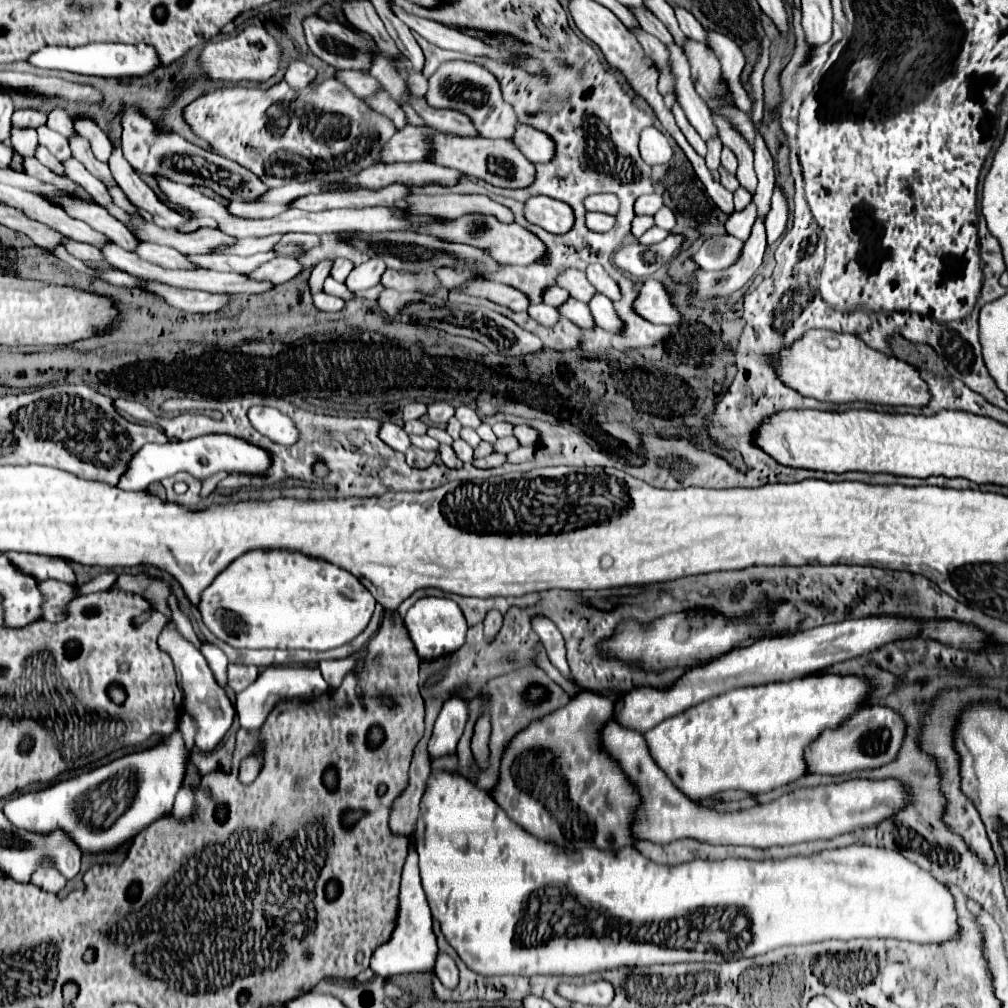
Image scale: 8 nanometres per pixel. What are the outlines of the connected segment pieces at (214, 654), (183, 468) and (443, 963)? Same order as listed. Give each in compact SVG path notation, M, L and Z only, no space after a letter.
M206 640L200 644L200 652L204 654L204 658L206 658L206 662L208 662L208 666L210 666L212 674L214 674L214 678L218 682L218 686L222 686L226 690L228 688L226 686L226 682L228 682L228 676L226 676L228 660L226 660L224 652L218 646L214 646L212 642L206 642Z
M206 434L206 436L198 436L186 442L168 442L168 444L144 444L128 462L130 466L126 468L126 472L120 476L118 488L120 490L130 490L130 492L138 492L138 490L146 490L148 484L164 480L168 476L168 472L188 472L192 474L196 480L204 482L206 478L218 474L218 472L240 472L240 474L266 474L268 468L272 466L272 458L266 450L262 450L260 446L254 446L242 438L230 436L230 434Z
M438 954L436 966L434 966L434 974L440 978L440 982L446 988L456 988L458 986L458 966L454 964L454 960L446 954Z

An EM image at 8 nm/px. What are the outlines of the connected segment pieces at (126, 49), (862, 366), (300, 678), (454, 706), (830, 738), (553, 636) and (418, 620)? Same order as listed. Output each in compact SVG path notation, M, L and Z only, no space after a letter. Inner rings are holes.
M58 44L63 46L44 46L38 52L34 52L28 62L38 68L48 70L68 70L76 74L92 74L102 78L126 78L126 76L144 76L150 74L158 66L158 56L154 54L154 48L150 46L130 46L130 44L78 44L77 47L70 44Z
M810 330L792 348L782 350L778 372L782 382L798 390L802 396L810 396L820 402L832 402L832 404L870 402L884 406L918 408L918 406L928 406L932 398L928 384L922 380L920 372L914 366L870 348L854 334ZM826 340L836 340L838 348L830 348Z
M274 666L266 668L254 686L248 686L244 692L236 696L236 712L242 714L242 728L246 730L256 730L262 726L270 710L280 698L290 698L290 696L312 696L312 694L324 694L326 692L326 682L320 674L318 668L308 668L308 666Z
M454 690L454 696L448 698L436 718L432 738L428 742L428 752L432 758L442 754L454 754L456 744L468 722L468 702L458 698L460 690Z
M872 706L870 710L862 710L854 720L846 722L842 730L828 730L810 746L810 754L806 760L810 762L810 774L850 774L854 770L880 768L892 762L904 742L906 722L904 718L886 706Z
M538 614L538 616L532 616L530 624L532 624L534 632L540 636L540 642L544 644L544 648L546 648L546 652L548 652L548 658L550 658L552 666L556 666L556 668L560 670L560 674L562 674L566 680L570 680L570 682L576 684L576 680L574 680L572 674L570 674L568 662L566 662L564 638L562 638L562 634L556 630L554 622L552 622L550 618L546 618L544 614Z
M424 596L420 598L406 614L404 624L410 632L410 638L414 642L414 648L422 660L432 660L442 654L450 654L462 646L466 640L466 620L462 610L458 610L458 604L450 598L434 598L434 596Z

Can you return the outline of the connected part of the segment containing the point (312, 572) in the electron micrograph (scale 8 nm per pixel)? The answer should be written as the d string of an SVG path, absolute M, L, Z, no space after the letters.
M248 550L224 568L202 592L200 614L206 628L234 648L280 648L280 650L332 650L352 642L370 622L374 596L348 570L290 550Z

